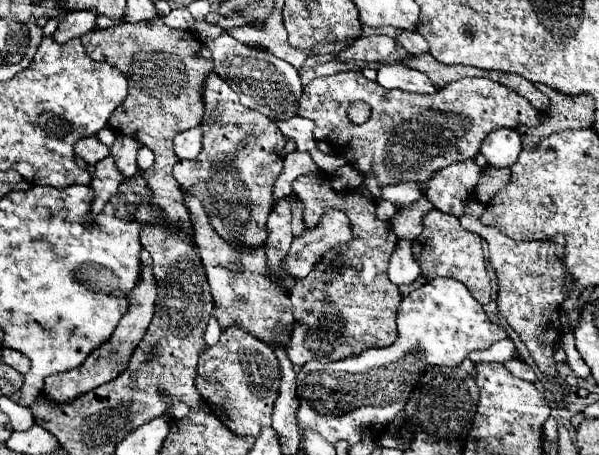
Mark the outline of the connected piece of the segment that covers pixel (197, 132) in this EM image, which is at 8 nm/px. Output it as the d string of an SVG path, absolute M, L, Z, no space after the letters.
M195 126L195 128L189 128L181 134L177 134L175 136L175 154L177 154L177 158L179 160L195 158L201 152L201 136L203 136L201 126Z

